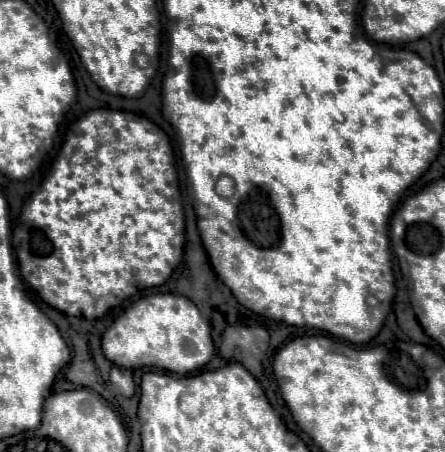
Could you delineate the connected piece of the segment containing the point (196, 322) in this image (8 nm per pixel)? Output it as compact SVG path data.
M155 293L135 301L103 333L101 347L105 357L119 367L135 369L151 365L179 375L201 369L213 355L213 339L207 317L191 299L173 293Z

